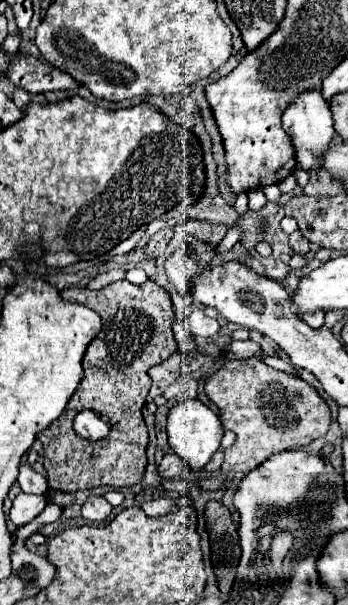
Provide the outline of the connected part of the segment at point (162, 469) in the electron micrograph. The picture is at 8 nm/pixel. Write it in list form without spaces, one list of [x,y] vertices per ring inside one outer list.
[[[164,454],[160,466],[158,466],[158,472],[164,476],[164,478],[178,478],[182,468],[184,468],[184,460],[178,456],[178,454]]]

